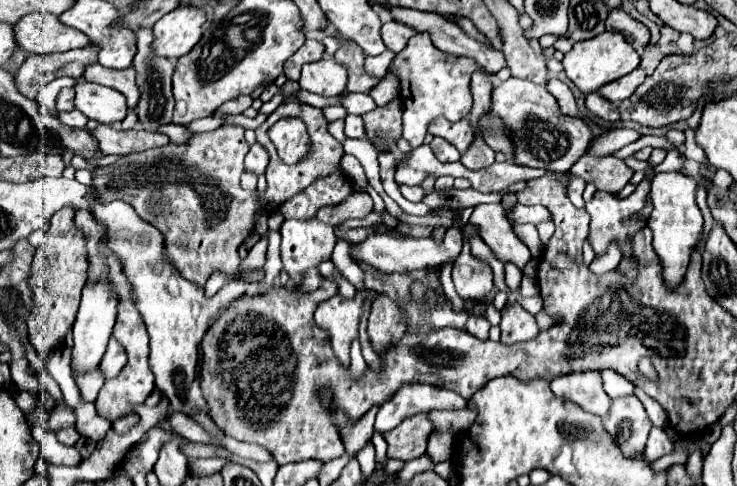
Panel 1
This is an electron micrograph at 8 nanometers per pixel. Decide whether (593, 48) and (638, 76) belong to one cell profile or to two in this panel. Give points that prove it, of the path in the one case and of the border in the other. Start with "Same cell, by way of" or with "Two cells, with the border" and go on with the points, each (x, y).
Two cells, with the border (597, 92), (606, 83), (617, 81), (620, 77), (631, 73), (640, 66)

